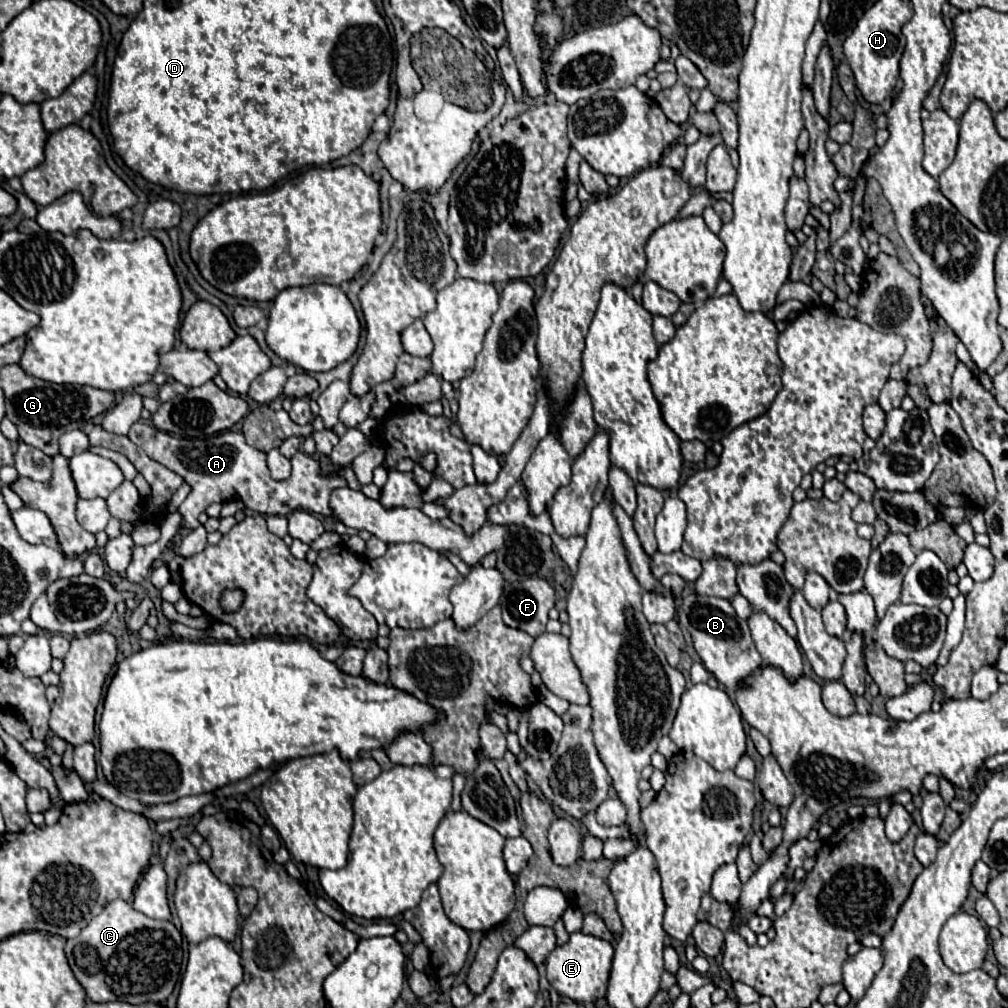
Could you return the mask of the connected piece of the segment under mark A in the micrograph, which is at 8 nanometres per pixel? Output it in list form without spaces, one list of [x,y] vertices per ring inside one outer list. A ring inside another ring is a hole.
[[[134,423],[128,433],[130,441],[136,443],[140,449],[146,451],[146,455],[162,465],[166,465],[170,471],[178,473],[188,485],[190,493],[184,499],[184,503],[176,509],[182,515],[182,529],[194,531],[198,527],[198,515],[214,501],[230,501],[238,495],[238,499],[244,503],[246,509],[262,513],[262,515],[290,515],[294,509],[302,507],[326,517],[332,517],[330,511],[330,493],[336,487],[344,487],[346,481],[342,477],[328,479],[318,461],[308,457],[306,453],[298,451],[292,461],[292,473],[284,481],[276,481],[270,477],[270,471],[266,467],[266,455],[254,447],[250,447],[244,441],[242,433],[226,431],[212,439],[176,439],[166,431],[158,431],[152,425],[146,423]]]

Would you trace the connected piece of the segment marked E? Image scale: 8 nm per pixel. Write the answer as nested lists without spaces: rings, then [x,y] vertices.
[[[572,933],[570,941],[566,945],[556,947],[546,959],[548,981],[560,995],[570,997],[572,1001],[578,1001],[578,1003],[596,1001],[606,995],[612,957],[614,957],[614,949],[608,941],[592,935],[584,935],[584,933]]]

